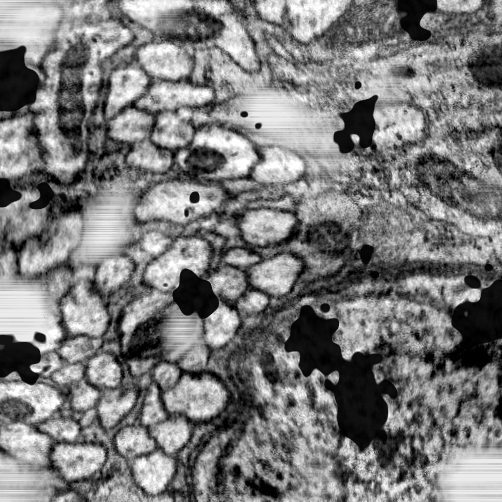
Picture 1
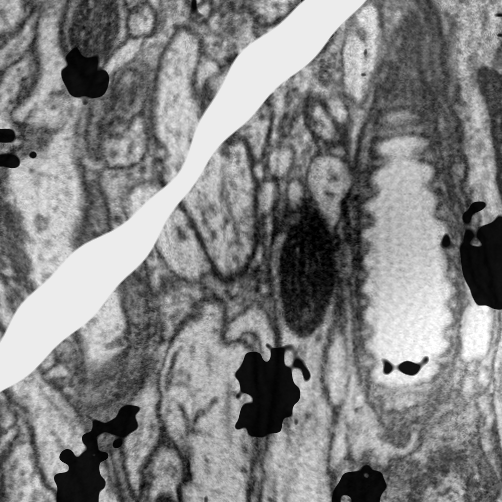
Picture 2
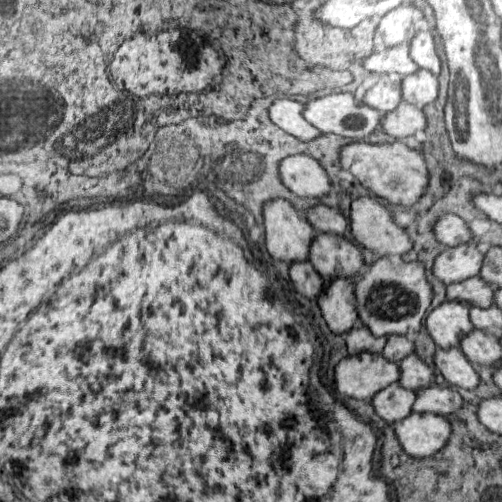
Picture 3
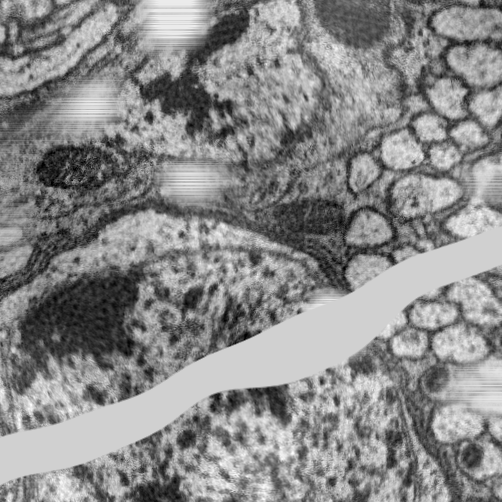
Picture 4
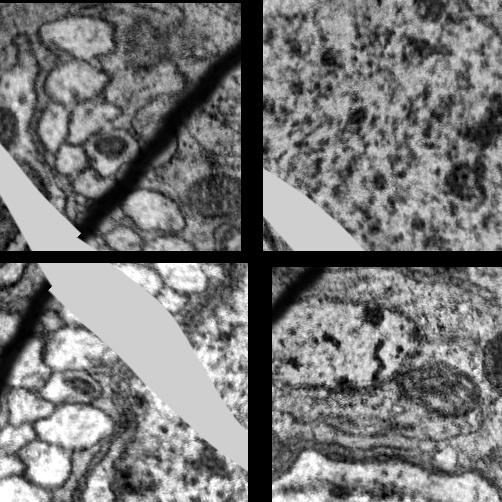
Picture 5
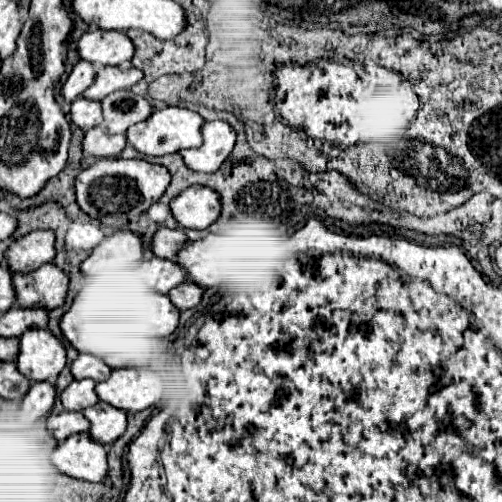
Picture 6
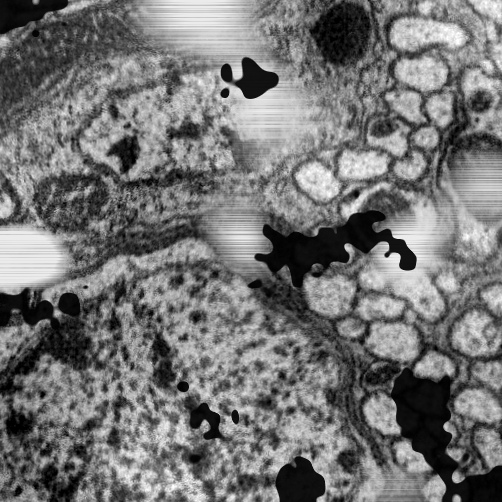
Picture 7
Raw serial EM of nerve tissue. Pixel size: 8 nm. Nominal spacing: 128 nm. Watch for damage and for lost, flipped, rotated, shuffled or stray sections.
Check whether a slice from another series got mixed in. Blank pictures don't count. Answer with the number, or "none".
2

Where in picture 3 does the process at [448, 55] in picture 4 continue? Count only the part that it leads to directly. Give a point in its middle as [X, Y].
[398, 26]

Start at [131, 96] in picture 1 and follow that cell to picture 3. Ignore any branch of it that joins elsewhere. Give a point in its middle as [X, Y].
[422, 47]

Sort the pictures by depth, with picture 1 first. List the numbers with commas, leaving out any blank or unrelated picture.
1, 3, 6, 5, 7, 4

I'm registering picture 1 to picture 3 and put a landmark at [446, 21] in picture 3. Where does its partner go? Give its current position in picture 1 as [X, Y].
[85, 71]

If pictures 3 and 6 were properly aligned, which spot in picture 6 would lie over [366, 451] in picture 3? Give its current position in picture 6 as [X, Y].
[147, 461]

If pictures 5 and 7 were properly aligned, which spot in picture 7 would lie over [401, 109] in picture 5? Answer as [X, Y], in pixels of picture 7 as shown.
[109, 411]

